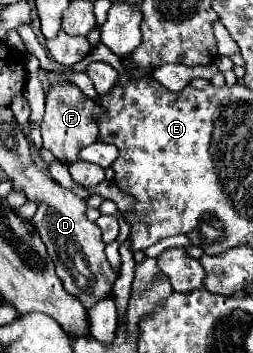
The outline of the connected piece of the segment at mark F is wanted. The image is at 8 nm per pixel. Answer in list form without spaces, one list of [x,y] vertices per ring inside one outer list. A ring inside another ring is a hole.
[[[56,84],[50,86],[46,94],[46,114],[42,120],[42,140],[44,148],[50,150],[62,164],[70,164],[78,160],[78,152],[96,142],[98,128],[94,124],[94,116],[100,114],[102,108],[98,108],[96,100],[90,100],[82,94],[82,90],[74,84]]]

